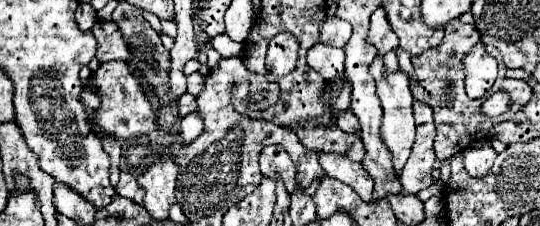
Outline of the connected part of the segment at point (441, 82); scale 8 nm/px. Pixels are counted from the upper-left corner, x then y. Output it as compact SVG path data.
M453 21L451 25L447 25L441 45L437 45L413 59L415 83L411 81L411 93L413 93L413 99L427 103L435 113L437 159L453 157L455 153L467 149L471 143L485 139L491 125L501 121L501 119L491 119L491 117L481 115L479 107L481 107L483 99L469 99L465 93L463 59L475 47L477 41L479 41L479 31L475 25L465 25L461 21Z

